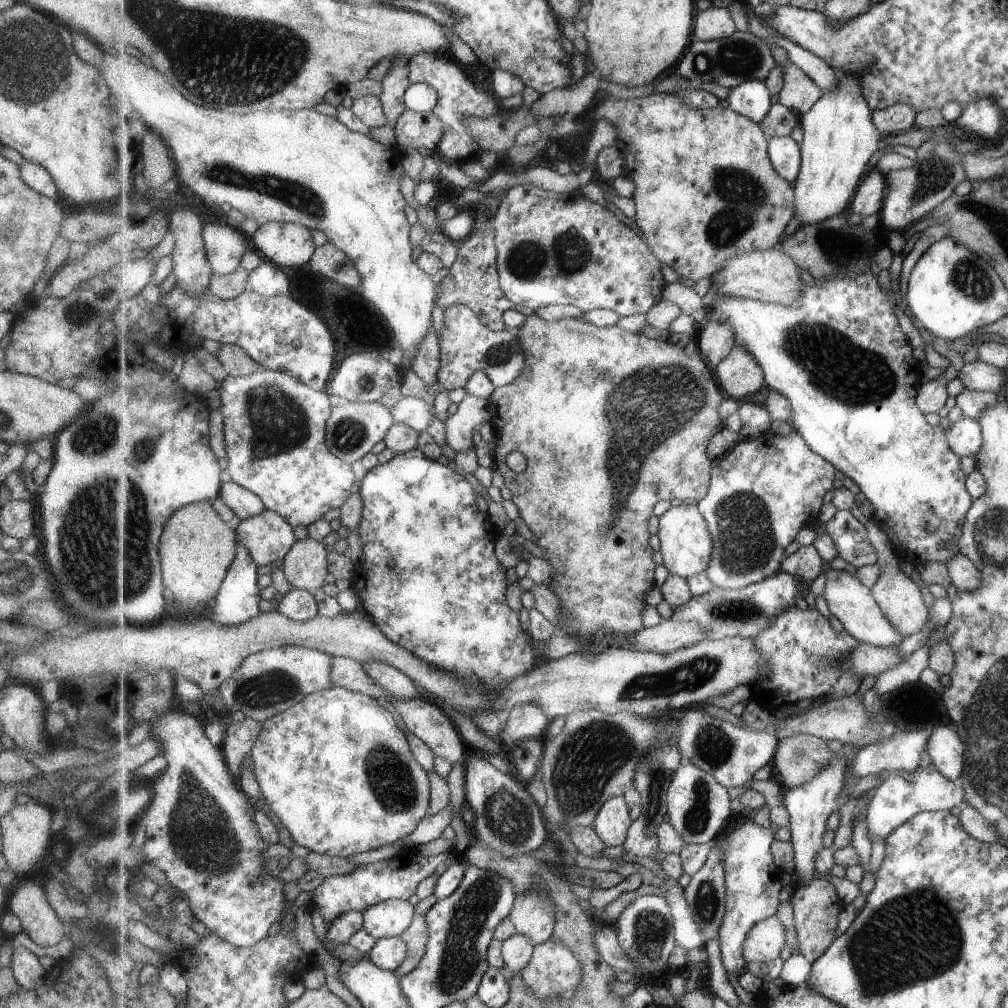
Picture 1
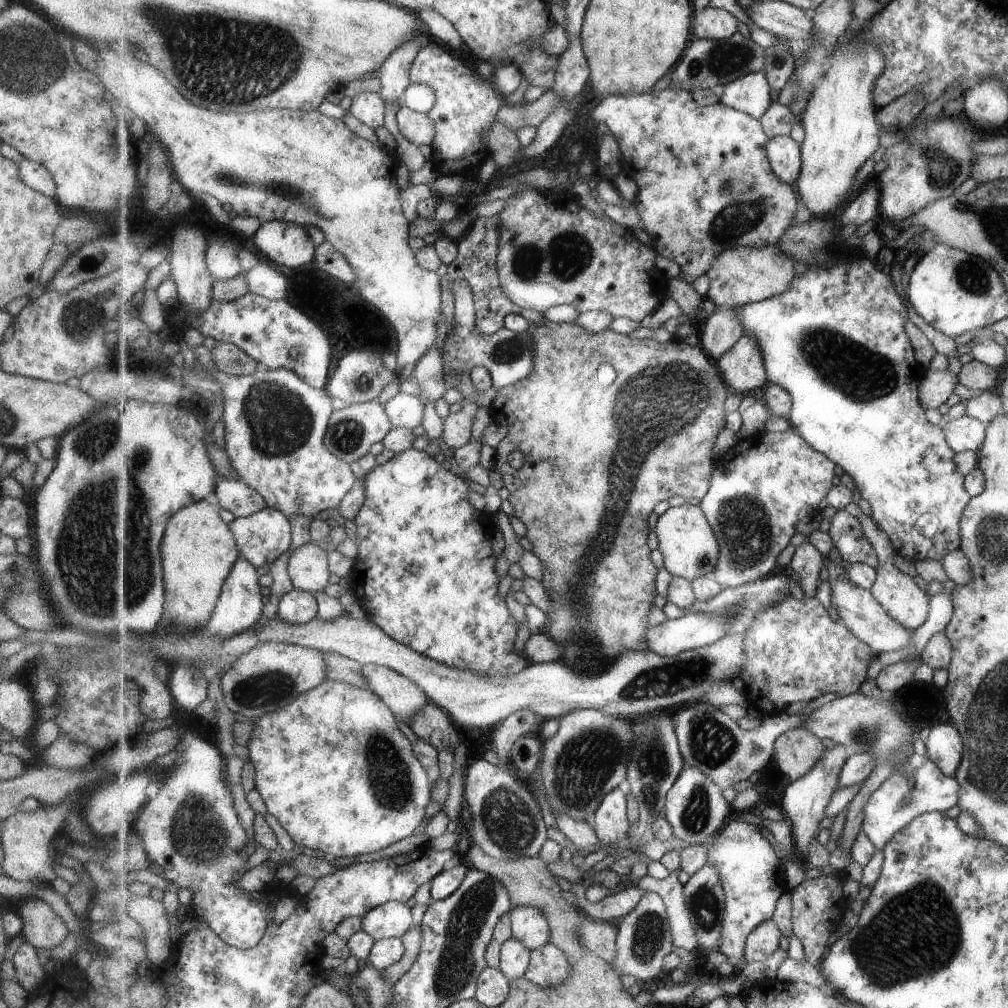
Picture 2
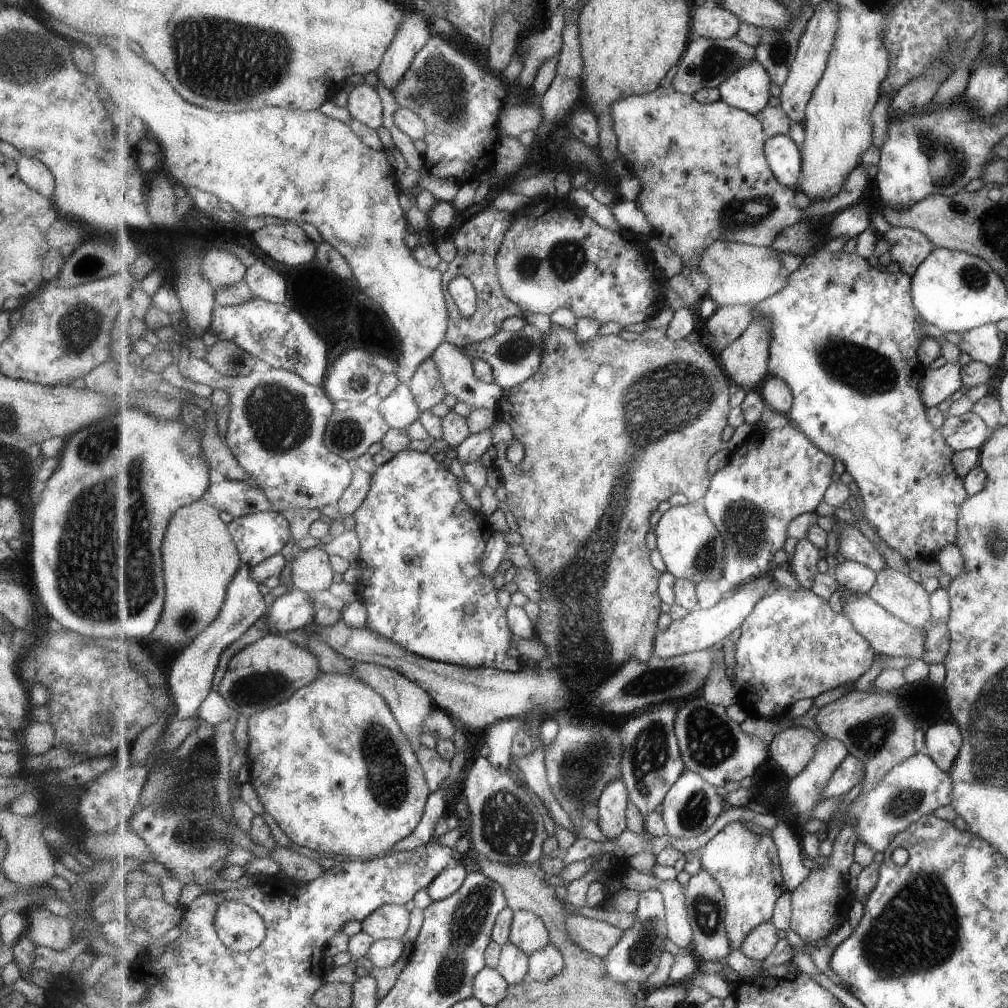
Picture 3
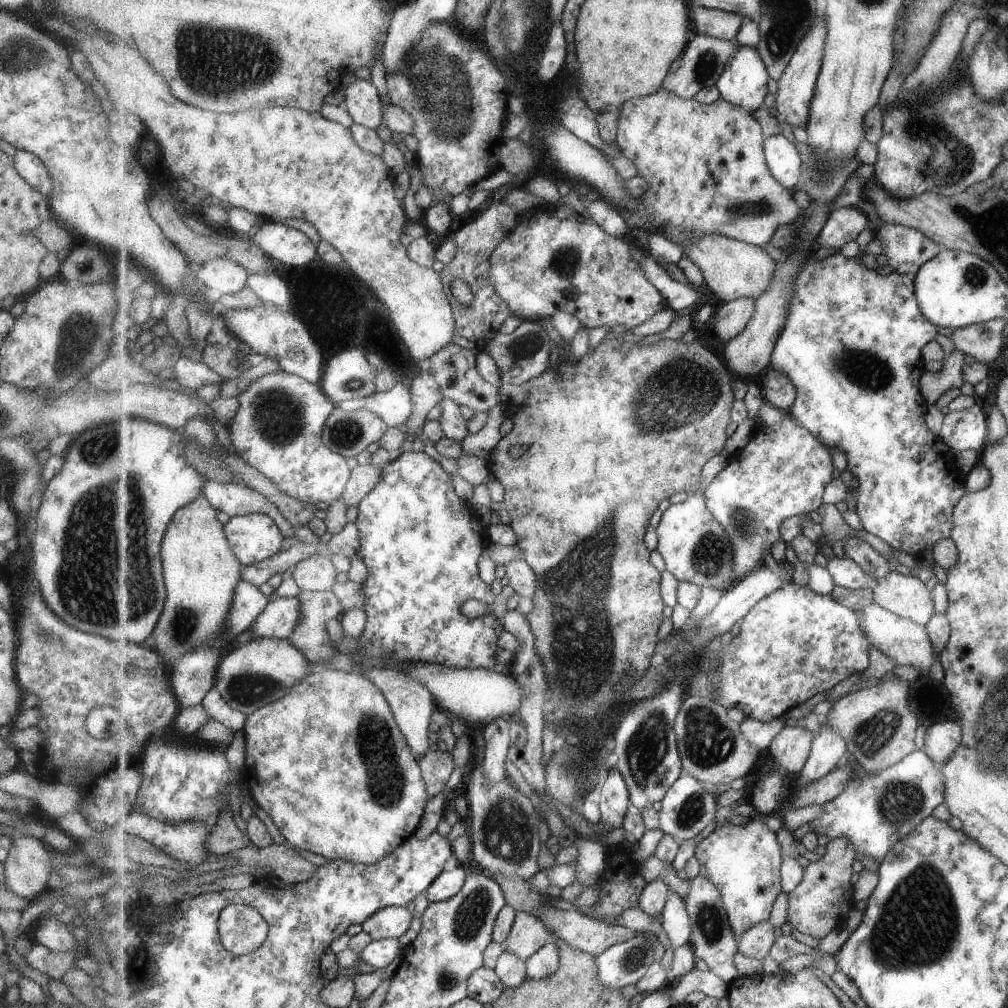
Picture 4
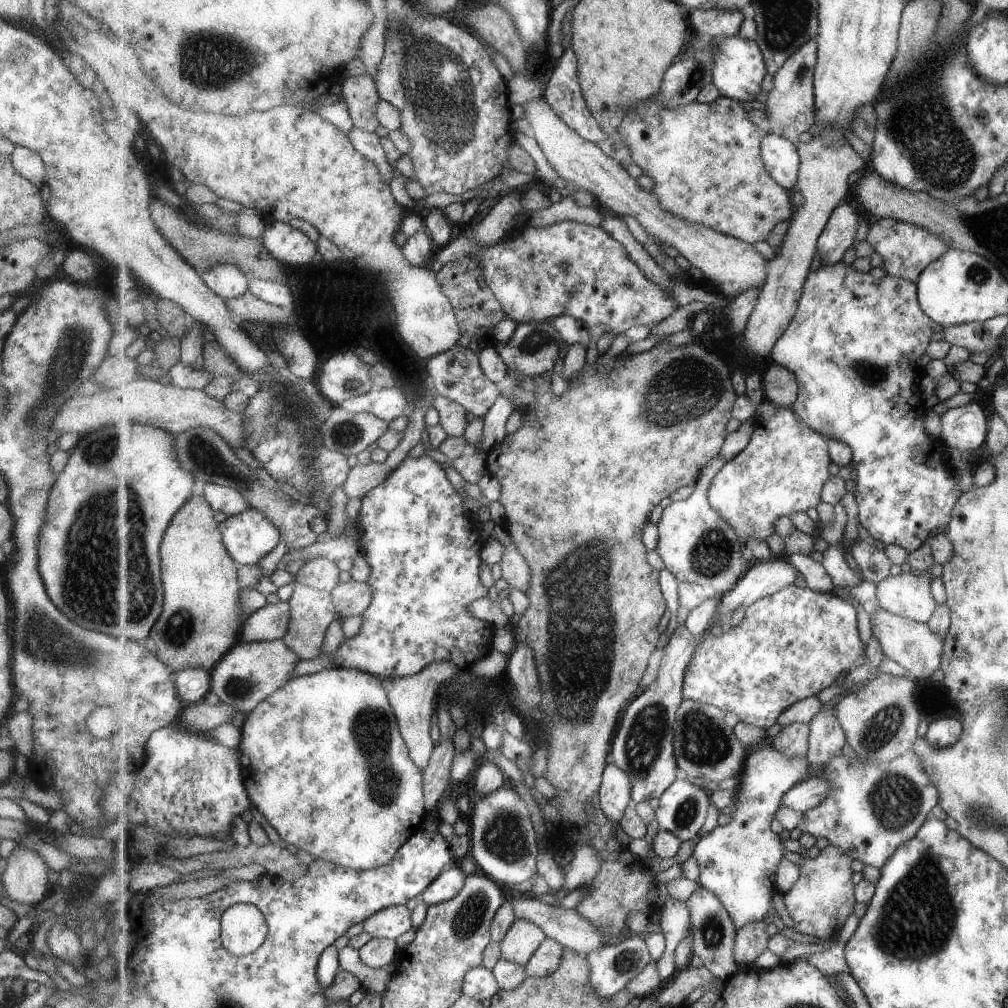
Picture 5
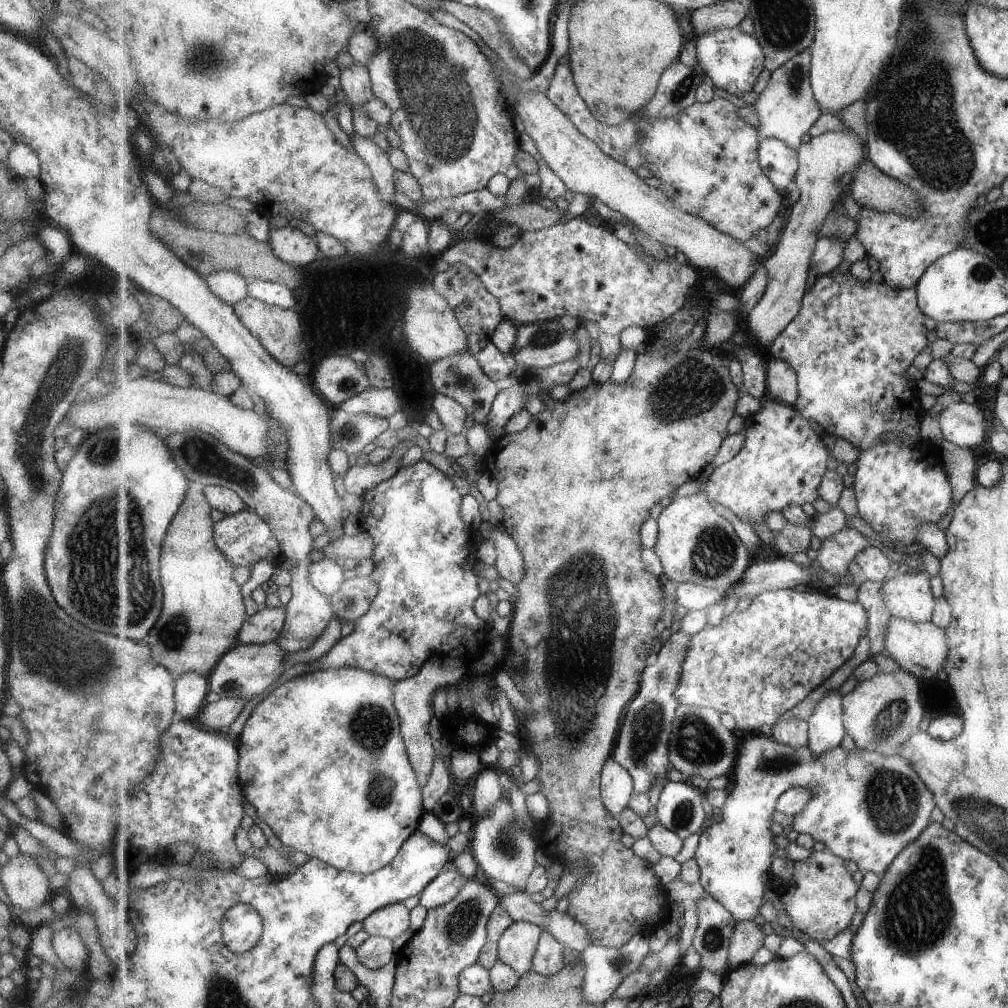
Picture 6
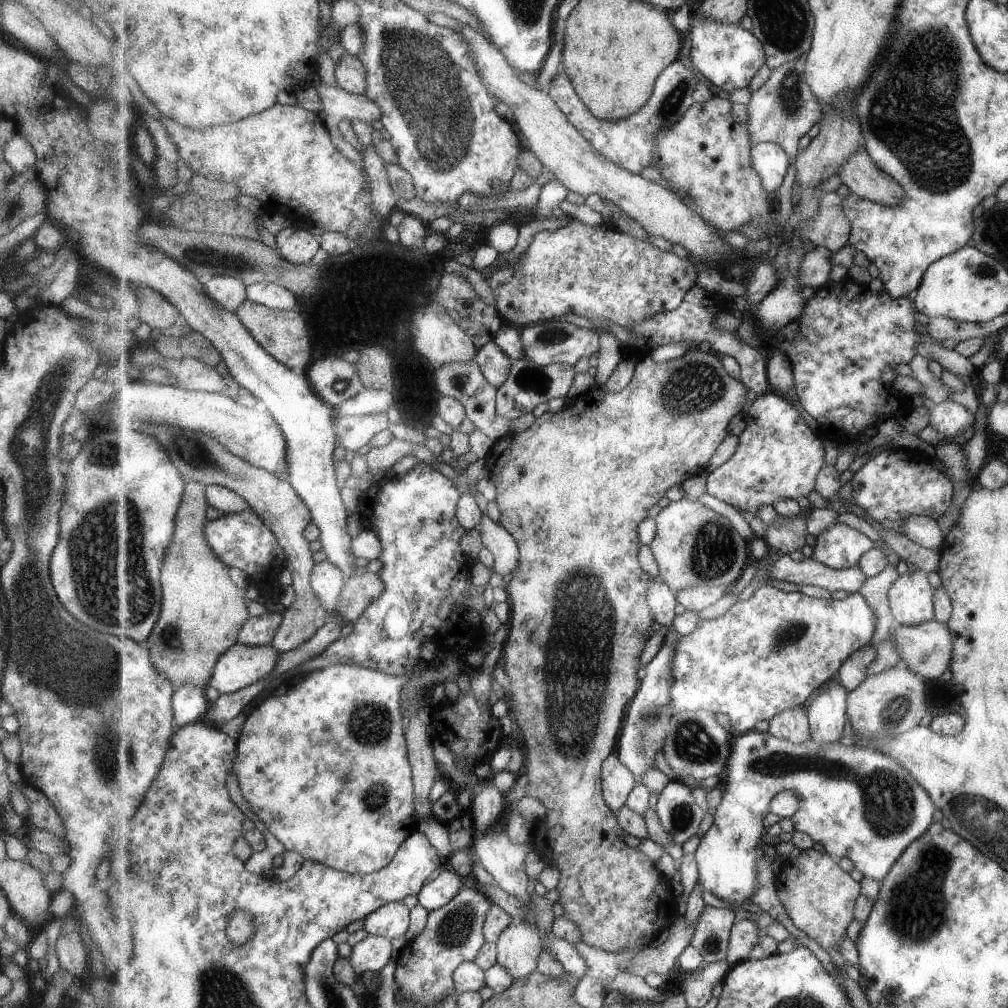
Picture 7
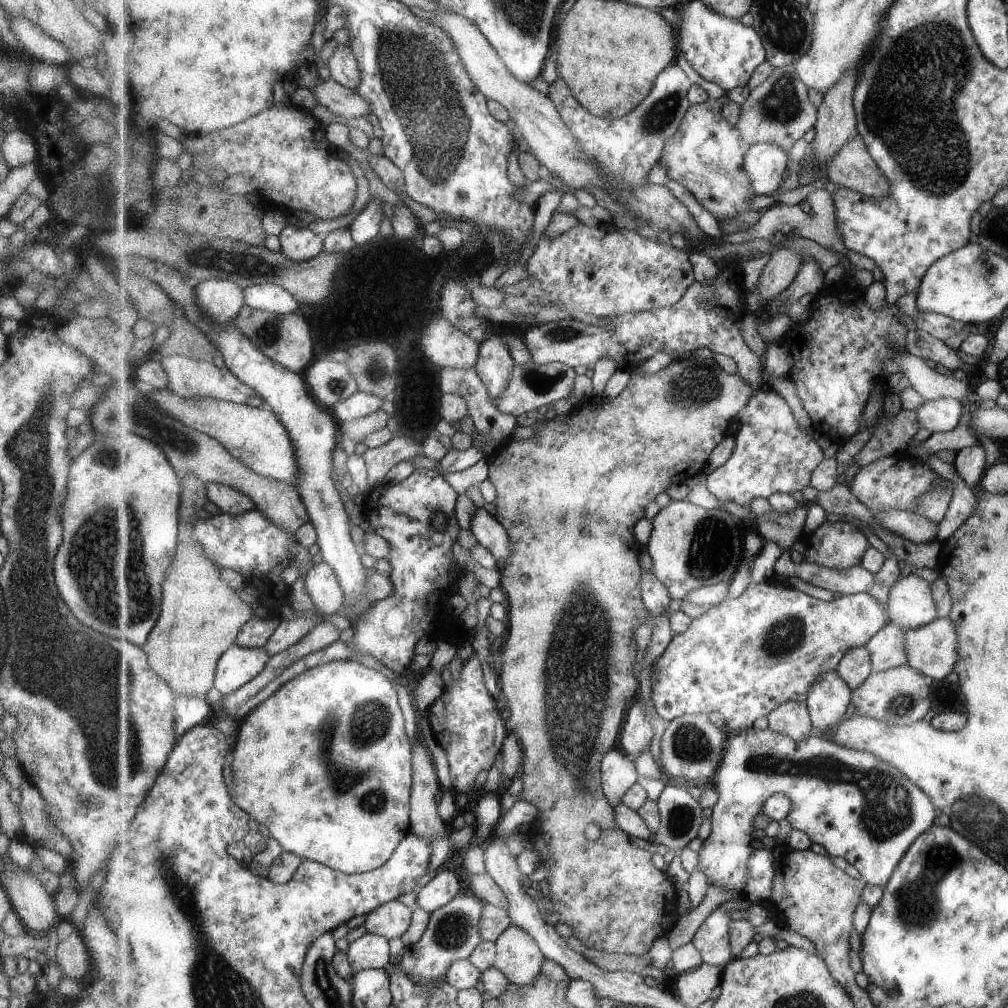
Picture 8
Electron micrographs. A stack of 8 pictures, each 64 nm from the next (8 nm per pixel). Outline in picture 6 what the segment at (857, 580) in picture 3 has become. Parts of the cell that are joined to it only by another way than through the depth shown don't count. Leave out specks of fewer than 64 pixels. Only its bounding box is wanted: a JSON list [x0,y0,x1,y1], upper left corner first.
[816,527,871,577]

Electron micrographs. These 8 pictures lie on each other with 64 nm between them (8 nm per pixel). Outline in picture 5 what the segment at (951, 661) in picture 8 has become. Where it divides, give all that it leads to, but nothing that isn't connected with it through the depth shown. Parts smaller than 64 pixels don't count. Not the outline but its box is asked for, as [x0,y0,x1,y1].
[871,609,946,681]

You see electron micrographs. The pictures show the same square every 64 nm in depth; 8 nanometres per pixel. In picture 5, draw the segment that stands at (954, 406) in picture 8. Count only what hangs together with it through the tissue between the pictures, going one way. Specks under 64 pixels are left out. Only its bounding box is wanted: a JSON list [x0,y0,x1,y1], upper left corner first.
[941,402,989,452]

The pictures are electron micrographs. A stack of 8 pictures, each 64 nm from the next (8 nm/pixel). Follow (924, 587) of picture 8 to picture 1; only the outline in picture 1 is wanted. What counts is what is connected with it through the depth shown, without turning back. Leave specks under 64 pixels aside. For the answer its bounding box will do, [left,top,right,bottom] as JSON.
[864,517,930,638]

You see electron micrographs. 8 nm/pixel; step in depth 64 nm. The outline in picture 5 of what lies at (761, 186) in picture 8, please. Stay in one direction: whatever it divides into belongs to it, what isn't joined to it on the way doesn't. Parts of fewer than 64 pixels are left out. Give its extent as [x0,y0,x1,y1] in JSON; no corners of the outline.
[762,134,802,192]

